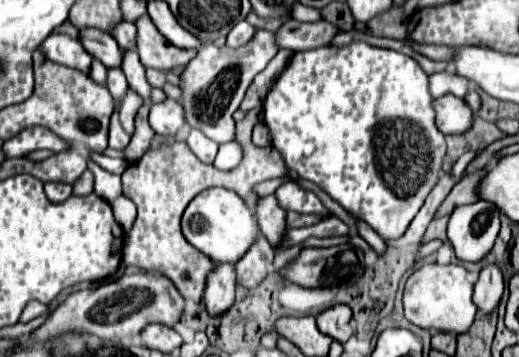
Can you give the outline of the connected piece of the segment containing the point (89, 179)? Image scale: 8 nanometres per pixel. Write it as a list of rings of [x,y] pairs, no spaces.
[[[85,170],[85,174],[81,174],[81,178],[73,184],[73,194],[91,194],[91,192],[93,192],[93,174]]]

